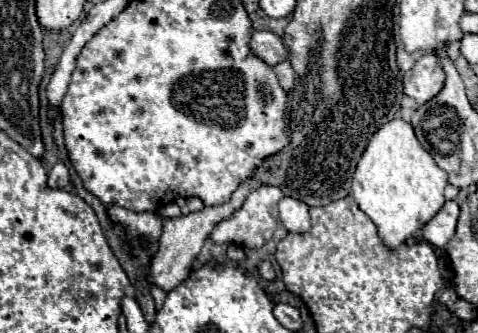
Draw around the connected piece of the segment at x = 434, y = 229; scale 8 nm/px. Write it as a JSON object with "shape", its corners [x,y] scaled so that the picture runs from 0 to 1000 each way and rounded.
{"shape":[[[933,607],[925,619],[925,631],[887,679],[883,691],[883,709],[887,721],[895,721],[904,739],[912,745],[925,745],[946,709],[950,709],[950,691],[954,691],[954,655],[958,655],[958,619],[954,607]]]}

